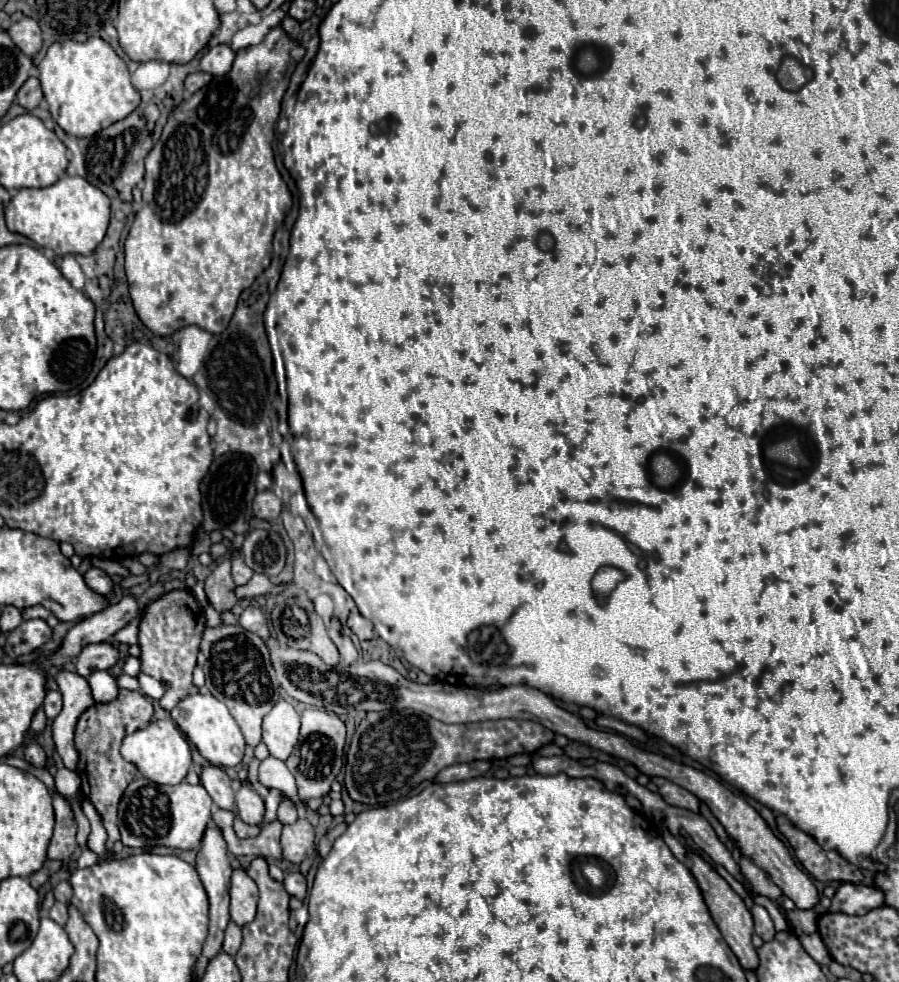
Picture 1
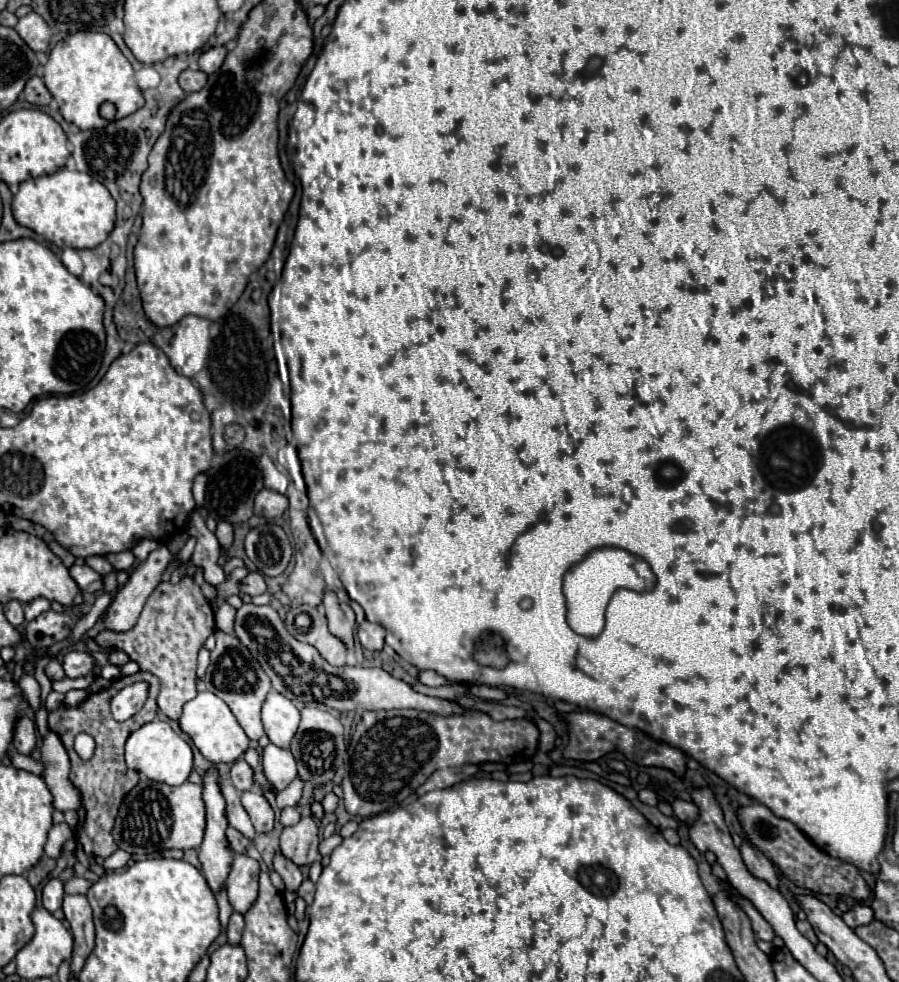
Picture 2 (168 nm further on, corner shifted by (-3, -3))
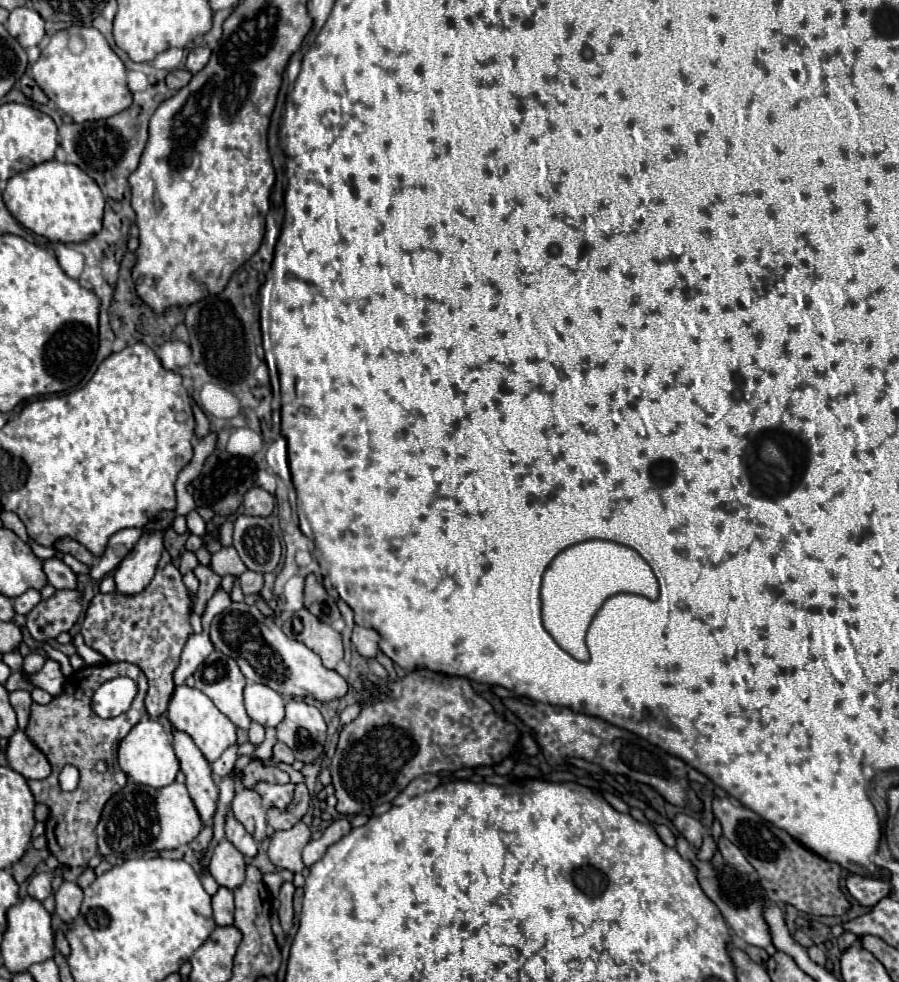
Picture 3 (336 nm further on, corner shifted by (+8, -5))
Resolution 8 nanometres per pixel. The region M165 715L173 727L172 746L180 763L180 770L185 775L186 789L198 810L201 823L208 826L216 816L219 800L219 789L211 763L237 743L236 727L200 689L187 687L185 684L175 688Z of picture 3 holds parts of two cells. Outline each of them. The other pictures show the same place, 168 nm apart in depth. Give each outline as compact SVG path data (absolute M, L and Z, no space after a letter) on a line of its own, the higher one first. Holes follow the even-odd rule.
M185 684L177 686L165 715L168 717L168 722L172 724L173 730L188 735L210 764L237 743L237 730L232 721L219 711L207 695L195 687L187 687Z
M173 730L172 740L180 770L185 775L186 789L198 810L201 823L208 826L216 816L219 800L219 789L211 764L185 733Z

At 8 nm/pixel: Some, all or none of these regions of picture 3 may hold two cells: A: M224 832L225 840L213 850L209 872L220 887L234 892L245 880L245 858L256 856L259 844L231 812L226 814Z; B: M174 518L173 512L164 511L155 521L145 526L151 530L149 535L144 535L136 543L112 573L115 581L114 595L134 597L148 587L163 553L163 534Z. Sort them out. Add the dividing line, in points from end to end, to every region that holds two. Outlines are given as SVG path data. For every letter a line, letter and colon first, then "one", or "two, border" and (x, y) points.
A: two, border (225, 840), (228, 840), (245, 857)
B: one

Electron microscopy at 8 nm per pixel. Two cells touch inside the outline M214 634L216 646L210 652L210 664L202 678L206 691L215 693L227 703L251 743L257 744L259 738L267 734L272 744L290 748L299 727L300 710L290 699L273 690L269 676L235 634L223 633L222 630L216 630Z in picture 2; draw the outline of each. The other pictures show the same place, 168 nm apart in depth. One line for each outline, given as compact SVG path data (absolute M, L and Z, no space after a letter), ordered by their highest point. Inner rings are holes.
M216 630L214 634L216 646L210 652L210 664L202 678L207 686L206 691L215 693L227 703L251 743L257 744L264 734L261 707L272 689L271 681L235 634L223 633L222 630Z
M271 689L261 707L264 734L272 744L290 748L300 723L300 710L290 699Z

